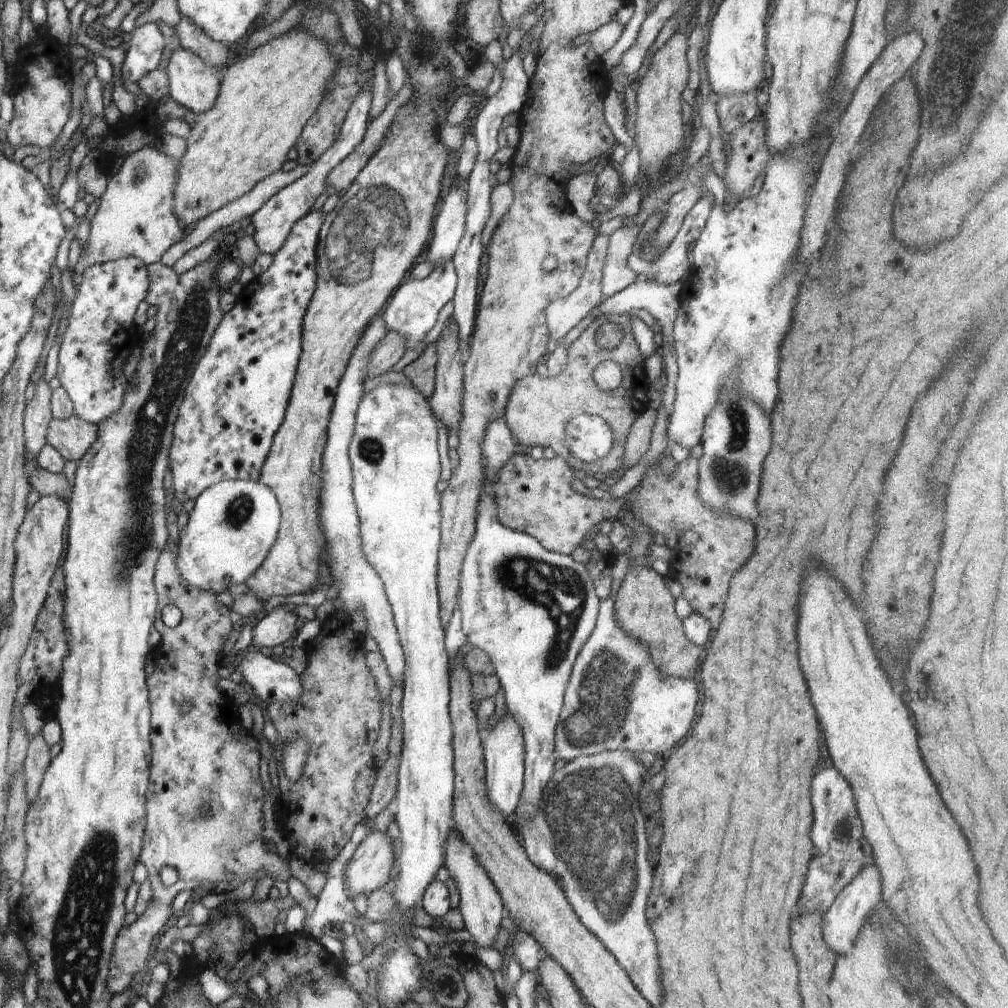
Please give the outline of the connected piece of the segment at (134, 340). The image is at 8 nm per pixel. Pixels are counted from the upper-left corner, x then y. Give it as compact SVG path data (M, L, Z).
M127 257L115 262L96 263L84 268L80 288L70 308L68 326L64 332L62 345L58 354L57 377L66 390L73 406L73 414L88 424L100 424L116 414L124 402L124 394L128 390L128 378L124 374L126 359L135 347L144 343L144 334L134 324L134 314L145 301L150 282L145 262L137 257Z

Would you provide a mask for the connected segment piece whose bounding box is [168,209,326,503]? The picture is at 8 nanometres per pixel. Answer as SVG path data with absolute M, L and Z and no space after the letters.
M326 209L310 212L292 228L274 262L261 276L254 277L238 296L236 305L224 314L208 348L186 386L184 401L172 432L168 466L172 473L173 496L181 503L196 500L214 484L228 480L257 482L272 447L274 434L284 422L296 368L302 356L302 322L316 290L317 245Z

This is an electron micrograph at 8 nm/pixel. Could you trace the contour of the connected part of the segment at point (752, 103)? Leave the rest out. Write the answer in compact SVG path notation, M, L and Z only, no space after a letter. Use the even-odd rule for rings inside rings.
M755 91L742 94L718 95L716 104L719 126L726 134L734 134L742 124L750 122L758 114L758 102Z

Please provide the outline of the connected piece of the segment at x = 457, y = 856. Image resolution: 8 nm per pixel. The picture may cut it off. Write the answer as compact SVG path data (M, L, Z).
M454 829L450 830L450 834L448 834L446 852L444 852L444 868L449 871L449 876L455 881L459 891L459 910L464 918L465 930L472 935L476 945L493 948L496 934L501 928L502 911L505 908L492 880L478 863L474 850L464 842L460 834L454 832Z

